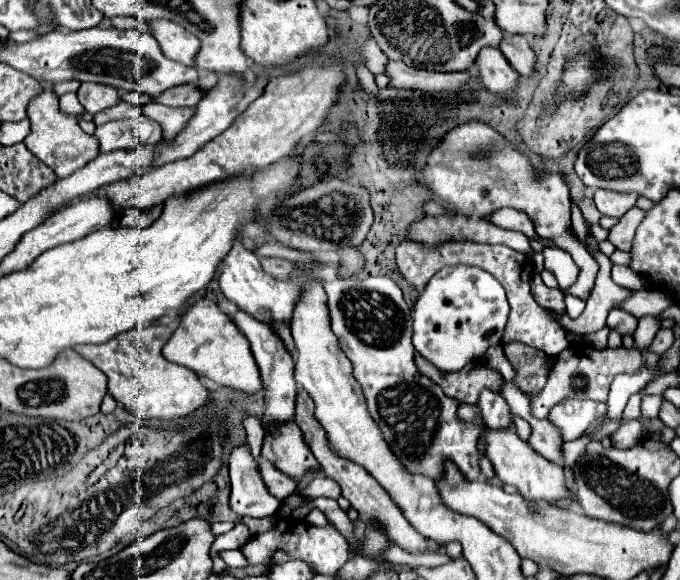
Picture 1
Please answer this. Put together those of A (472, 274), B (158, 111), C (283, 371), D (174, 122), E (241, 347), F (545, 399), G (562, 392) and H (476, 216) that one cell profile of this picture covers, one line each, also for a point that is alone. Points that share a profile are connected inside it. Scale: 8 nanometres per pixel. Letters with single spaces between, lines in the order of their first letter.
A
B D
C
E
F G
H

